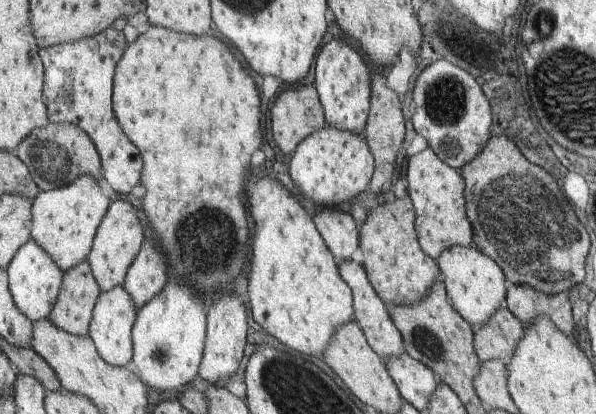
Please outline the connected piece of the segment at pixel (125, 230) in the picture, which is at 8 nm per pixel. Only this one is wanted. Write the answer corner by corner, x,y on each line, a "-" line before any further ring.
129,200
112,201
106,218
103,218
102,226
99,226
88,262
102,293
111,292
124,285
135,258
141,252
141,246
145,243
145,228
139,218
140,213
135,210
135,206

